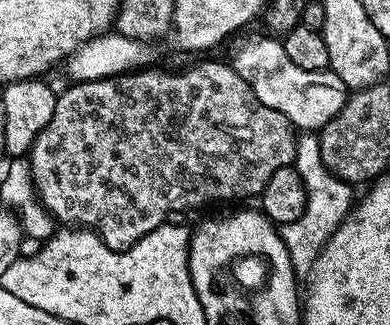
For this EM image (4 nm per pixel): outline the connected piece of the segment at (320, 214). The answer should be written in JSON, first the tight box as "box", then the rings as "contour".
{"box":[281,135,353,275],"contour":[[[303,135],[296,140],[293,168],[297,170],[307,188],[307,206],[305,207],[303,214],[299,216],[296,221],[282,226],[281,236],[283,242],[287,245],[289,259],[293,263],[296,274],[306,275],[306,273],[313,267],[317,255],[321,255],[321,251],[325,247],[325,243],[328,239],[333,235],[333,231],[337,231],[339,224],[341,224],[344,219],[347,218],[347,214],[351,212],[353,208],[353,197],[351,201],[351,193],[353,193],[353,189],[352,186],[347,184],[347,182],[343,181],[337,175],[330,173],[325,167],[325,163],[321,159],[318,136]]]}

